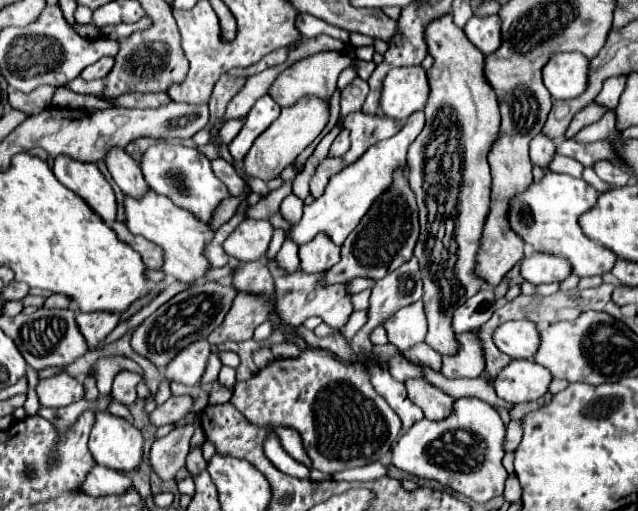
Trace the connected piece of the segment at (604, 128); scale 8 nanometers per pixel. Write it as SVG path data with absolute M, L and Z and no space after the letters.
M606 111L602 119L584 127L576 135L576 141L582 141L582 143L592 143L592 141L600 141L600 139L608 139L612 143L618 143L620 133L616 131L616 113L614 111Z

